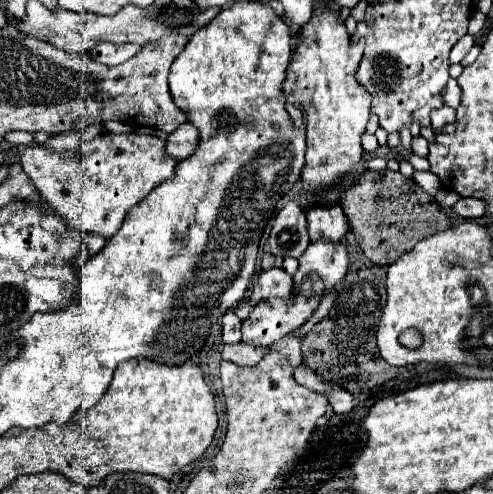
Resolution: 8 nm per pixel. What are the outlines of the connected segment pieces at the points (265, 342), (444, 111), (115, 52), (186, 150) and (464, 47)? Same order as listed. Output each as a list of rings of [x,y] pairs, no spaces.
[[[309,276],[307,282],[303,284],[301,294],[295,294],[291,302],[269,300],[269,302],[257,304],[257,306],[251,310],[249,318],[243,322],[243,328],[241,328],[241,332],[243,332],[243,342],[245,342],[245,344],[251,344],[251,346],[269,346],[269,344],[273,344],[275,340],[279,340],[281,336],[285,336],[285,334],[297,330],[299,326],[303,326],[303,324],[311,318],[311,314],[317,310],[317,306],[319,306],[319,300],[313,296],[313,292],[319,294],[319,292],[323,290],[323,284],[321,284],[319,280],[317,280],[317,282],[315,282],[315,280],[317,280],[315,276]]]
[[[441,106],[441,108],[431,112],[431,128],[435,132],[443,132],[443,128],[447,124],[451,124],[453,120],[455,120],[455,110],[449,108],[449,106]]]
[[[97,44],[91,50],[91,56],[101,64],[117,66],[117,64],[133,58],[139,50],[141,50],[141,46],[137,46],[137,44]]]
[[[191,122],[181,124],[175,132],[171,132],[167,138],[167,144],[165,144],[169,156],[173,156],[177,160],[183,160],[183,158],[189,158],[191,154],[195,154],[197,146],[199,146],[199,130]]]
[[[465,34],[465,36],[453,46],[449,62],[451,62],[451,64],[459,64],[459,62],[465,58],[465,54],[471,50],[473,44],[475,44],[475,42],[473,42],[473,36],[471,36],[471,34]]]

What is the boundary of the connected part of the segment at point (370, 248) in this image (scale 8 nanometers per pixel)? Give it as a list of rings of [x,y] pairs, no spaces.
[[[367,170],[353,188],[343,192],[341,206],[357,244],[375,264],[391,264],[395,256],[409,252],[423,238],[453,226],[451,218],[433,196],[423,192],[415,180],[391,170],[383,170],[381,174]]]

